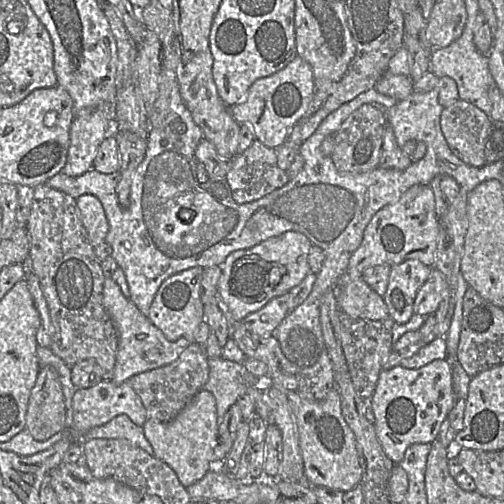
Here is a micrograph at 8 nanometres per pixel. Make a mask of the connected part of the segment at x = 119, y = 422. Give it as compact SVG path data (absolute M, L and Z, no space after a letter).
M119 415L104 425L95 427L81 435L84 442L91 439L124 439L132 445L152 454L152 448L146 440L143 426L134 424L127 416Z

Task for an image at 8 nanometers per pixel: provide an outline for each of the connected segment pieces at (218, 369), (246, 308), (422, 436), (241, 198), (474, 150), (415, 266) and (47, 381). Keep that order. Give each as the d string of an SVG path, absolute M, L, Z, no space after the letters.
M222 357L207 359L207 364L208 379L202 388L214 396L219 423L237 398L254 385L251 379L257 377L250 375L241 363Z
M288 231L252 248L231 253L221 265L218 296L232 319L242 322L271 299L299 285L310 274L308 256L312 246L305 235Z
M447 358L436 359L416 369L402 366L381 371L375 390L370 399L370 417L373 421L376 436L385 455L398 464L404 457L407 448L417 443L431 443L437 439L440 426L454 406L456 397L453 391L452 363Z
M257 140L231 159L225 178L232 198L238 204L259 200L290 180L277 164L277 149Z
M461 99L444 107L440 117L441 131L450 150L473 167L491 163L486 159L485 143L492 122L483 110Z
M409 259L392 266L384 301L389 316L397 324L405 324L414 315L414 301L423 284L432 272L432 267L416 259Z
M51 366L39 369L27 406L25 429L37 441L45 441L63 431L66 421L64 395L57 371Z

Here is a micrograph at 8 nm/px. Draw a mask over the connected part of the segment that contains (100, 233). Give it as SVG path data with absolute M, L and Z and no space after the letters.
M93 195L76 199L77 208L84 228L93 247L106 240L109 224L102 203Z

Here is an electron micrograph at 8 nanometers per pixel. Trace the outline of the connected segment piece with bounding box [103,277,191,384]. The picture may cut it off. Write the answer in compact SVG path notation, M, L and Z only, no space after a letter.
M111 277L104 281L103 306L118 334L118 350L112 379L116 384L125 383L134 375L174 362L191 344L187 338L168 340L162 331L123 294L120 286Z

